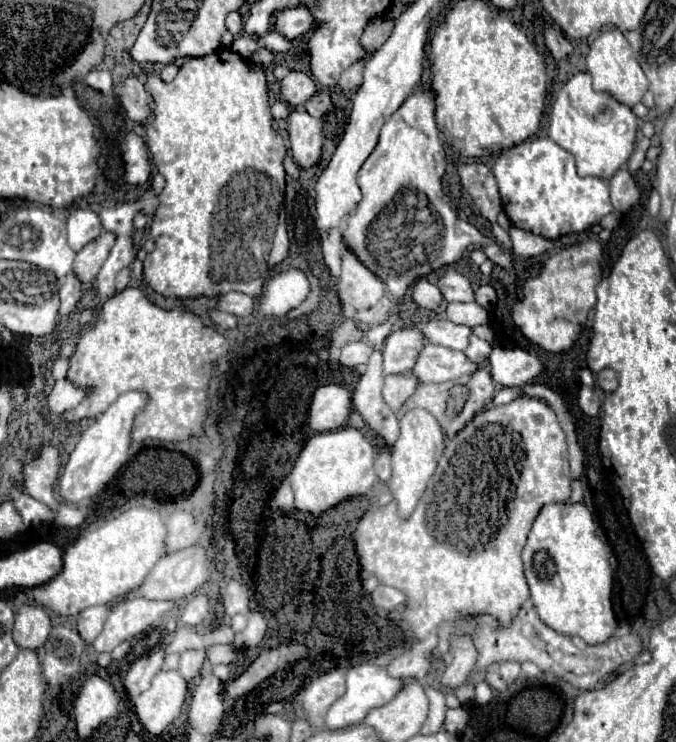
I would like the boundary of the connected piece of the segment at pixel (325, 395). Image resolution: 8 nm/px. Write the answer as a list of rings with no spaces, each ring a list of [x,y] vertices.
[[[321,386],[315,390],[309,406],[309,426],[315,432],[337,430],[349,416],[351,394],[345,386]]]

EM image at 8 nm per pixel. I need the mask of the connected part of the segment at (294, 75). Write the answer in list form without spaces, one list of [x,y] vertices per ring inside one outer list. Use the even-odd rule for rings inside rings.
[[[289,72],[281,80],[281,100],[291,106],[301,106],[317,92],[313,78],[305,72]]]

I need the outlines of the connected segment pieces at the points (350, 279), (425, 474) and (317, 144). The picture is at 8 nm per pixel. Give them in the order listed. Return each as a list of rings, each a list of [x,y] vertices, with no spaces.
[[[343,246],[341,252],[341,276],[337,286],[341,302],[355,310],[375,306],[385,294],[385,282],[375,272],[369,272],[369,268],[365,268],[347,246]]]
[[[411,410],[407,414],[403,414],[401,418],[401,434],[397,438],[397,442],[393,444],[393,454],[391,454],[391,466],[393,466],[393,474],[387,482],[389,492],[393,496],[393,500],[397,502],[399,508],[399,516],[403,520],[407,520],[413,514],[413,508],[417,506],[419,498],[423,496],[429,478],[433,476],[441,454],[443,454],[443,430],[437,424],[437,420],[425,412],[425,410]]]
[[[295,108],[287,118],[287,132],[291,140],[291,154],[301,168],[311,168],[319,156],[323,146],[323,126],[317,118],[309,116],[307,110]]]

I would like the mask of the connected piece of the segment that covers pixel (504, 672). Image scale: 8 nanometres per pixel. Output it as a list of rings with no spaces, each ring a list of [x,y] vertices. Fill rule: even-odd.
[[[503,662],[503,664],[499,666],[499,674],[501,674],[503,680],[507,680],[509,684],[515,682],[517,676],[519,676],[519,664],[517,664],[517,662]]]

